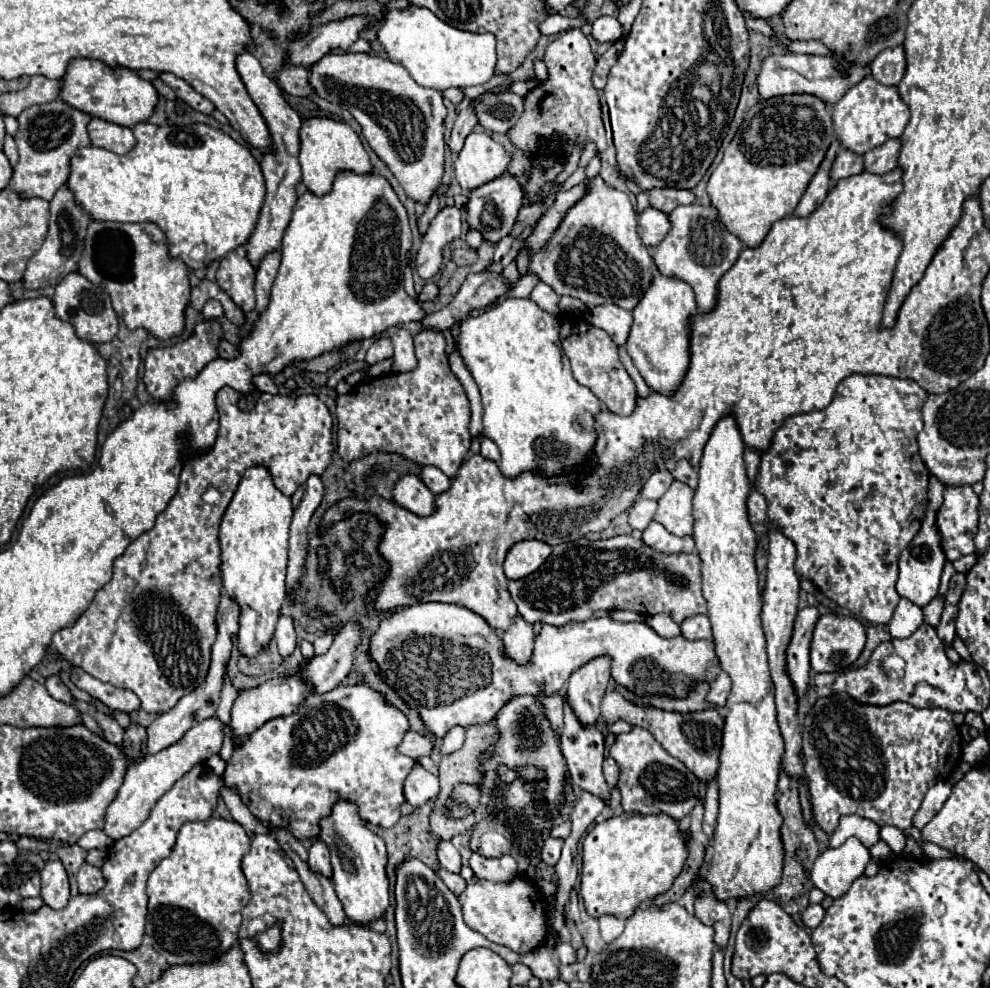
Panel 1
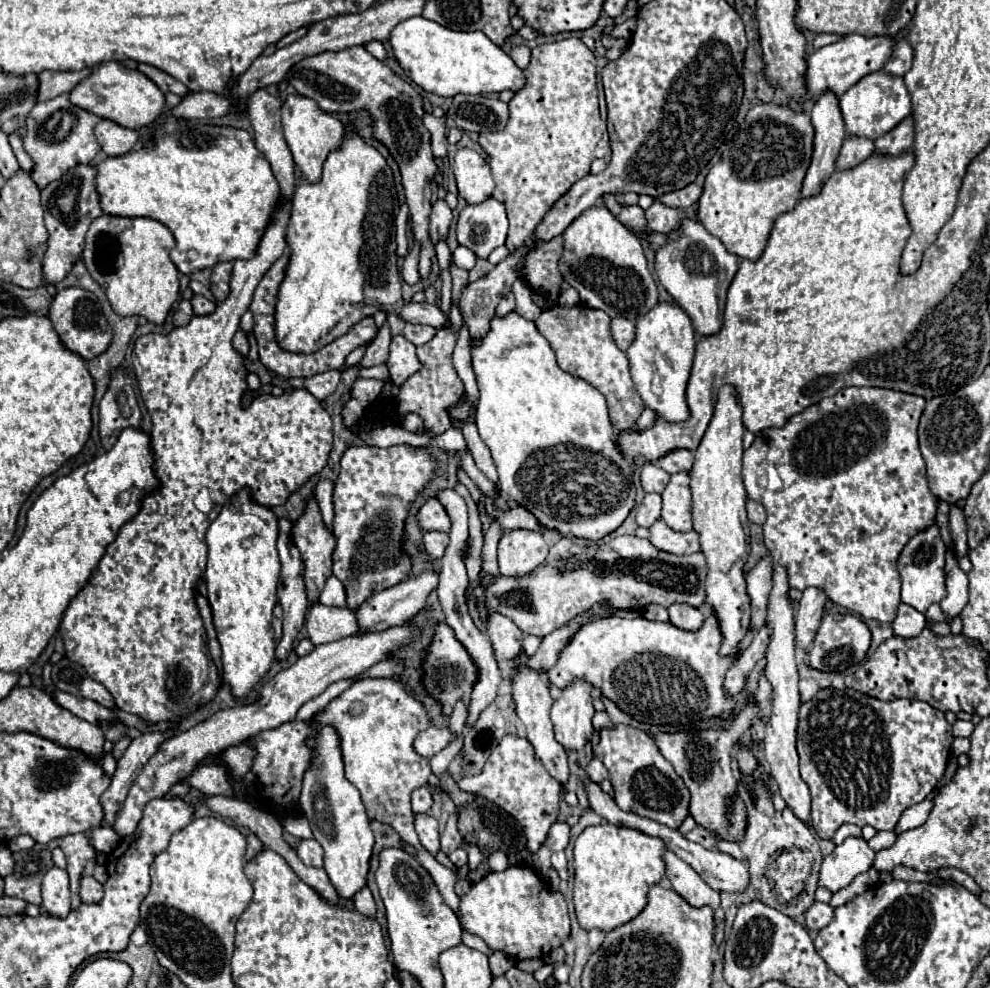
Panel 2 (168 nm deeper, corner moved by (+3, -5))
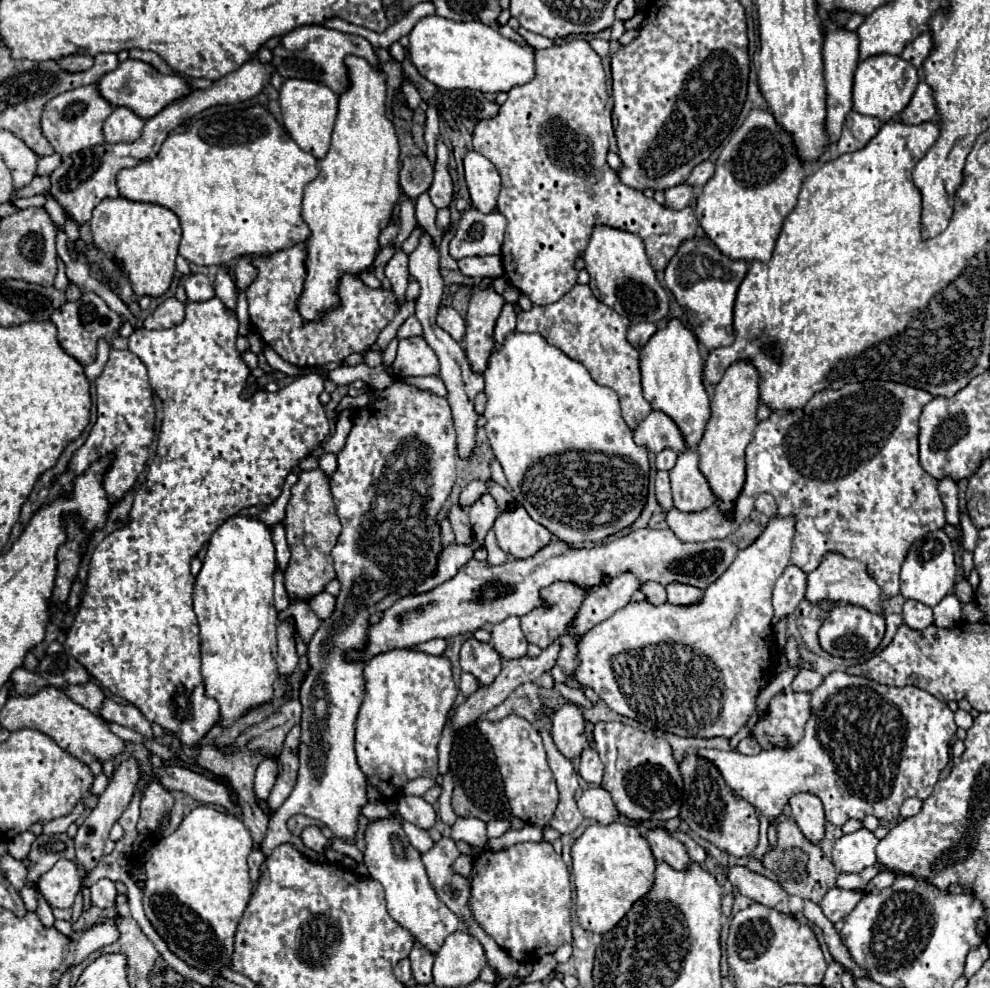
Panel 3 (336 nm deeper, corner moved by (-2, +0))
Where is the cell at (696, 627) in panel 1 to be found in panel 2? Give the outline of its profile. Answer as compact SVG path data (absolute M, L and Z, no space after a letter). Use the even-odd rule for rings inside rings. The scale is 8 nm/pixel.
M675 603L675 605L669 605L667 611L669 611L669 621L679 629L697 631L705 621L705 609L699 609L699 607Z

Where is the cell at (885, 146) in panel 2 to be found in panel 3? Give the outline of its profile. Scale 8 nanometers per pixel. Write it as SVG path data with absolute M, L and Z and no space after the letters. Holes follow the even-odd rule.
M920 82L910 104L900 114L900 122L914 126L914 124L930 122L934 118L936 118L936 106L934 106L934 100L932 100L932 90L928 88L928 84Z

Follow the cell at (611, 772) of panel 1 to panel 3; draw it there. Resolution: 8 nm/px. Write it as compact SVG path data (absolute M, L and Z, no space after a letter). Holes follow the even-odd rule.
M586 748L582 752L582 760L580 760L580 768L578 768L580 776L588 782L588 784L600 784L602 776L604 776L604 764L598 756L598 752L594 748Z

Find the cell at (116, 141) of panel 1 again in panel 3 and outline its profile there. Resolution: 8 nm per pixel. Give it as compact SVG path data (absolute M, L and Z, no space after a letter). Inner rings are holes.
M114 108L114 112L104 122L104 138L110 144L136 142L142 134L144 120L128 108Z

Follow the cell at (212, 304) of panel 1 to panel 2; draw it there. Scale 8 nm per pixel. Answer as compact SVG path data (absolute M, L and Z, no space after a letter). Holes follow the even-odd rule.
M193 295L191 299L191 305L193 305L193 313L195 315L209 315L215 311L215 303L203 295Z

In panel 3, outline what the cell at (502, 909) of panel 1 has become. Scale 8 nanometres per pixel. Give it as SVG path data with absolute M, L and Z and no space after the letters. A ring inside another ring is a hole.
M522 842L500 852L482 852L472 868L470 912L482 930L506 950L512 958L524 964L534 964L542 956L552 954L560 944L572 942L572 886L570 872L560 854L548 842Z

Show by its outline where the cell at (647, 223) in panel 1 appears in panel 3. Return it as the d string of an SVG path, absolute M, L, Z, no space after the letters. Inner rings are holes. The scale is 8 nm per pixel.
M680 184L676 188L668 188L664 192L664 196L666 196L664 206L670 208L670 210L682 210L682 208L686 208L690 204L690 200L694 198L694 194L696 194L696 190L688 188L686 184Z

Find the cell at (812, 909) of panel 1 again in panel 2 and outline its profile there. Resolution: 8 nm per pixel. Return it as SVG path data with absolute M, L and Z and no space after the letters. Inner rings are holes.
M813 903L811 909L807 909L805 913L805 921L807 921L807 929L819 931L825 925L829 925L833 919L833 907L829 903Z

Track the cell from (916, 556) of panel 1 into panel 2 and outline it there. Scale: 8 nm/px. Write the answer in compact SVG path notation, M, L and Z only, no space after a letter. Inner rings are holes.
M933 525L927 531L917 533L901 551L899 557L899 575L901 575L901 603L915 607L917 611L925 613L931 603L939 603L945 591L945 545L939 535L939 527Z

